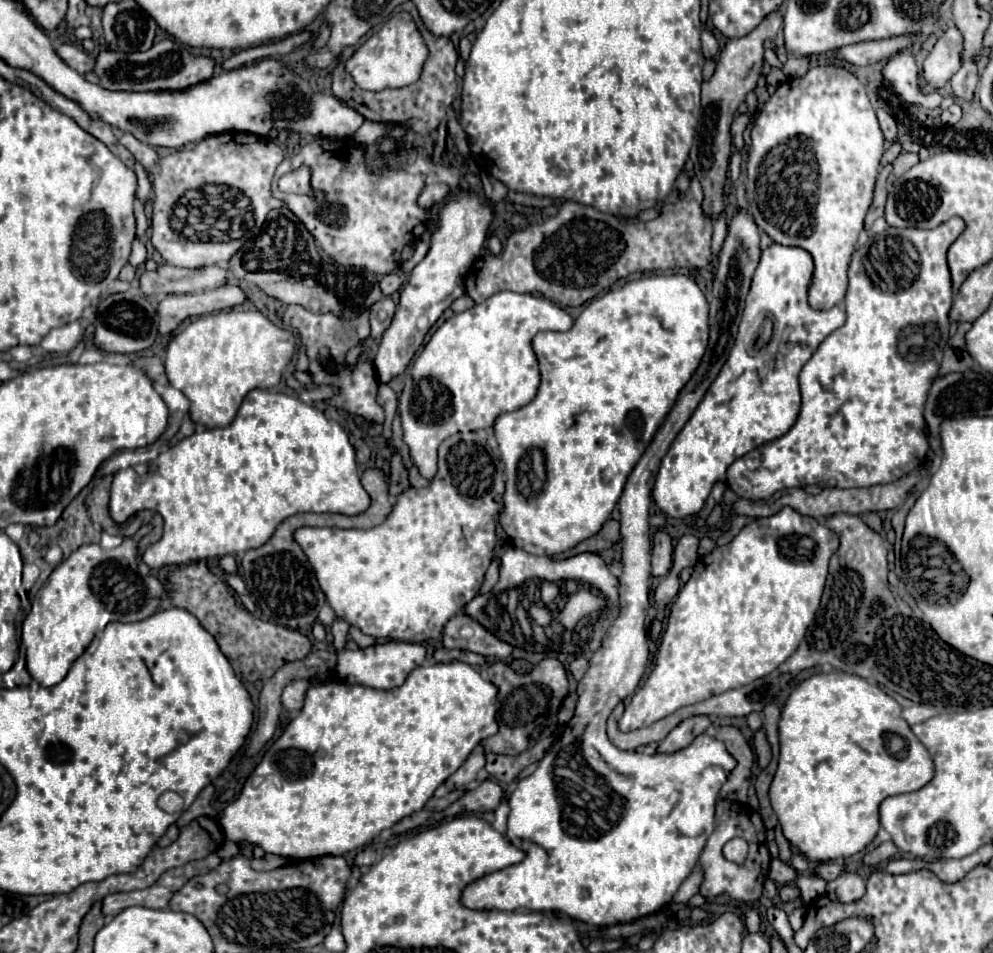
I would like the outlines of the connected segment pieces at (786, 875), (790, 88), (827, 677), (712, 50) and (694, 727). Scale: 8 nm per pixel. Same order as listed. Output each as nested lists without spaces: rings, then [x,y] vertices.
[[[776,857],[776,859],[772,859],[772,863],[770,863],[768,877],[774,879],[776,883],[780,883],[780,885],[786,885],[786,883],[792,883],[792,881],[796,879],[796,871],[794,871],[788,863],[784,863],[782,859]]]
[[[812,67],[804,77],[780,83],[756,117],[750,137],[752,145],[746,173],[750,181],[748,189],[756,195],[754,201],[758,211],[752,211],[752,197],[748,197],[748,213],[774,243],[802,247],[812,255],[814,275],[808,289],[808,303],[812,309],[832,309],[844,299],[848,287],[848,263],[864,227],[866,211],[872,203],[876,175],[884,153],[884,135],[876,111],[868,101],[866,87],[844,67]]]
[[[844,671],[806,677],[786,699],[780,721],[780,759],[770,785],[770,803],[784,837],[810,861],[832,861],[862,851],[878,833],[878,805],[898,793],[922,789],[934,777],[934,763],[926,747],[900,715],[902,707],[878,685]]]
[[[706,29],[702,31],[702,53],[704,53],[706,59],[710,59],[710,57],[714,57],[718,53],[716,37],[710,31],[706,31]]]
[[[698,715],[698,717],[690,717],[686,721],[682,721],[678,727],[674,727],[668,737],[664,741],[660,741],[658,745],[658,753],[676,753],[684,747],[688,747],[694,737],[698,737],[700,733],[706,731],[706,727],[710,727],[712,721],[706,715]]]

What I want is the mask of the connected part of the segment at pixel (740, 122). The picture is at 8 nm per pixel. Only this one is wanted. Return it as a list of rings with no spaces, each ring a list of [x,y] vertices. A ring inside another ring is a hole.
[[[740,115],[740,117],[736,117],[736,119],[734,119],[734,123],[732,123],[730,133],[732,133],[732,145],[734,145],[736,149],[742,149],[742,147],[744,147],[742,133],[744,133],[744,129],[746,129],[748,121],[750,121],[750,117],[748,117],[748,115]]]

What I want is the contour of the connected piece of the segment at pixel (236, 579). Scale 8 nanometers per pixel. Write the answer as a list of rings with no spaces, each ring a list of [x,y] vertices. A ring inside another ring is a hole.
[[[224,572],[226,583],[236,592],[237,594],[249,595],[248,589],[245,587],[244,581],[242,581],[239,575],[232,575]]]

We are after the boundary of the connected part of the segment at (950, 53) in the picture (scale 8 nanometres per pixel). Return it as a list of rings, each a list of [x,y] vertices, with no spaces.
[[[950,27],[944,35],[936,41],[934,49],[922,63],[922,83],[924,91],[936,91],[944,87],[950,77],[960,69],[960,43],[962,35],[958,27]]]

